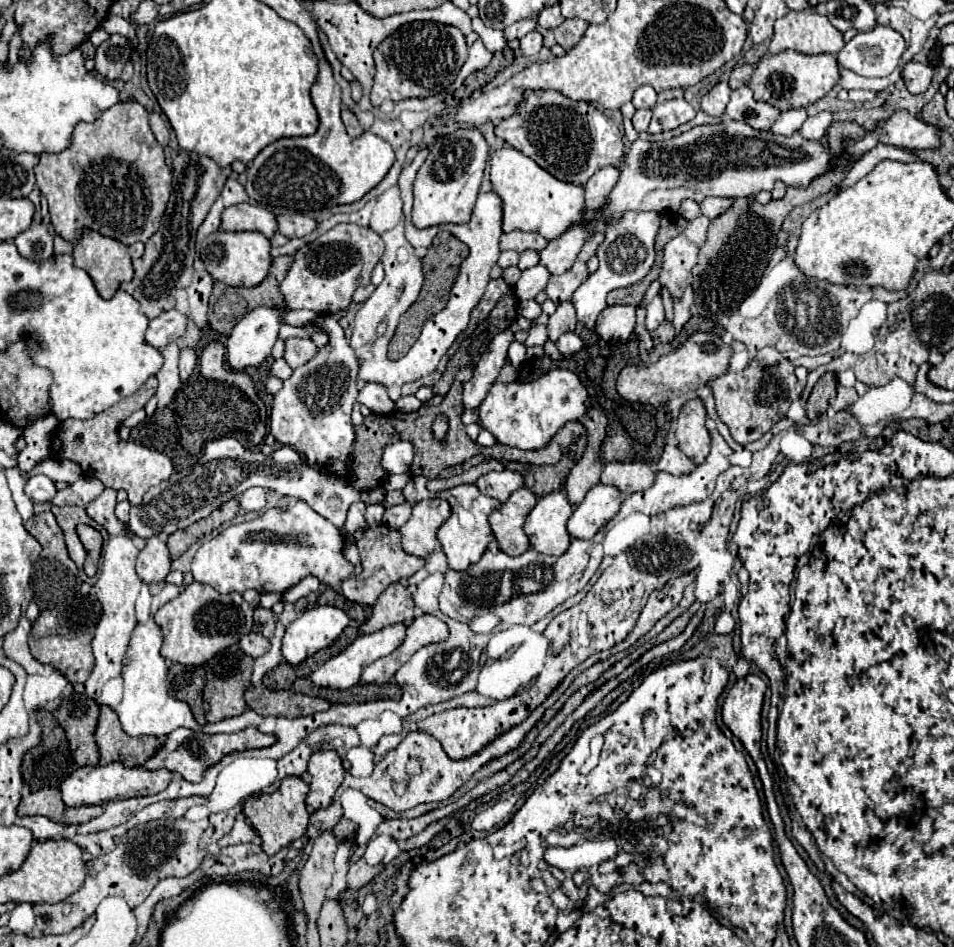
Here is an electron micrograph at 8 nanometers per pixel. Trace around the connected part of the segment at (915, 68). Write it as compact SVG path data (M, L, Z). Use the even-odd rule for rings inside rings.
M908 61L902 69L902 79L910 93L924 93L932 81L932 69L918 61Z

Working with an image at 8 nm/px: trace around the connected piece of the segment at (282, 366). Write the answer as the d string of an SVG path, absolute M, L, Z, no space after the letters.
M276 359L274 363L272 363L272 369L270 369L270 375L274 375L274 377L278 377L278 379L286 379L286 377L290 377L290 373L292 373L292 369L290 369L290 365L284 361L284 359Z

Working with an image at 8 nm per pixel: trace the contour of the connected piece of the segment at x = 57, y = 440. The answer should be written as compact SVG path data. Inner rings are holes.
M150 377L136 393L124 397L122 401L118 401L116 405L112 405L110 409L98 413L96 417L92 419L64 419L58 427L58 433L52 441L52 453L56 459L60 461L74 461L82 467L82 473L86 477L96 477L102 481L104 487L110 487L110 489L124 489L128 493L128 501L132 505L138 505L138 501L142 501L142 495L158 485L160 481L168 481L170 475L174 473L174 467L172 467L172 461L156 451L156 449L148 449L144 445L138 445L138 443L128 443L128 441L122 441L120 435L118 435L118 427L122 425L122 421L126 417L130 417L134 411L142 409L148 399L156 393L156 387L158 387L158 381L156 377Z

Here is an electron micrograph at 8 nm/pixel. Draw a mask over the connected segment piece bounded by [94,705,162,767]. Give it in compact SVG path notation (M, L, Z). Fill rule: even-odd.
M100 705L94 737L100 751L100 765L118 761L124 763L124 767L138 767L158 751L158 745L162 745L156 737L126 735L120 727L118 715L106 705Z

